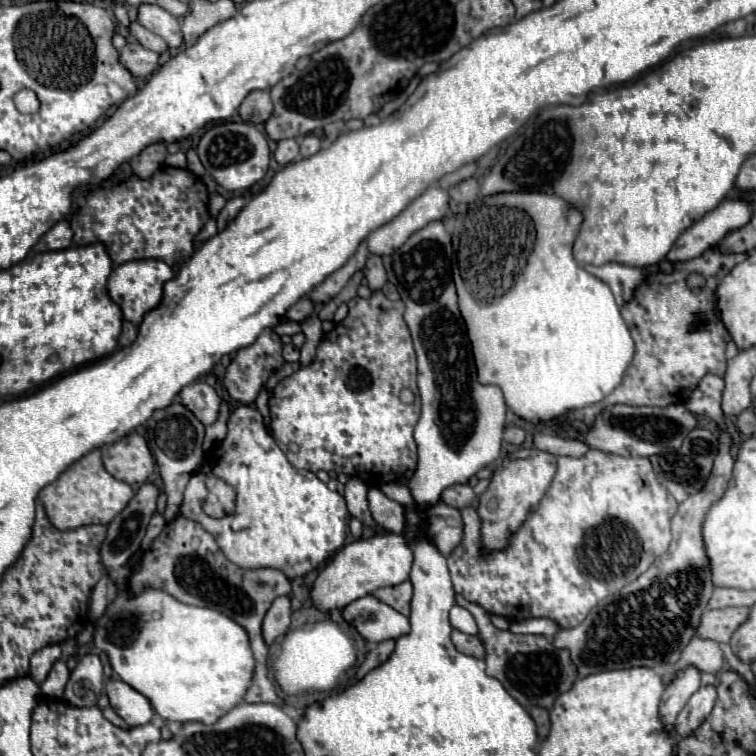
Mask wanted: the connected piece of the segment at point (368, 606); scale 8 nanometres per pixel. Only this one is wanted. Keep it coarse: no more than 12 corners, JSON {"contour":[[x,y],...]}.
{"contour":[[374,595],[352,601],[344,619],[368,643],[398,639],[408,617]]}

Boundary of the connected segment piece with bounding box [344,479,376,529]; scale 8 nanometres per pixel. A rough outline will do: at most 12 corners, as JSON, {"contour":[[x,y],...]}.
{"contour":[[358,479],[344,485],[350,515],[372,527],[368,511],[368,485]]}

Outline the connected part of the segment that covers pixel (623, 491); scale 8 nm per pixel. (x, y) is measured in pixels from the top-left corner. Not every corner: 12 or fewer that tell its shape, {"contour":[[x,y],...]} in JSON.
{"contour":[[558,457],[504,551],[462,509],[458,595],[586,619],[672,539],[648,457]]}

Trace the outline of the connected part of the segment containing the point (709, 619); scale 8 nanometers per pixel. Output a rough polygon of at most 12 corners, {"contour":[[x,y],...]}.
{"contour":[[750,607],[712,609],[702,615],[698,635],[728,643]]}

